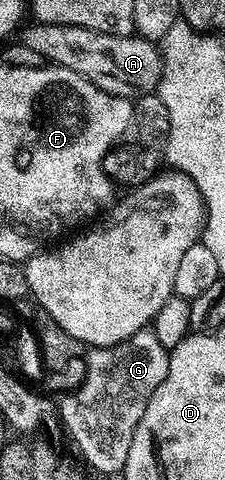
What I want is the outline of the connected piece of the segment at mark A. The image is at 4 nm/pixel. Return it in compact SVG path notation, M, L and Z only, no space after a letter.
M31 22L31 25L24 25L18 31L17 42L44 55L48 63L71 69L93 82L98 89L114 96L135 98L152 93L158 87L162 72L162 57L158 47L140 36L115 36L101 34L87 27Z

